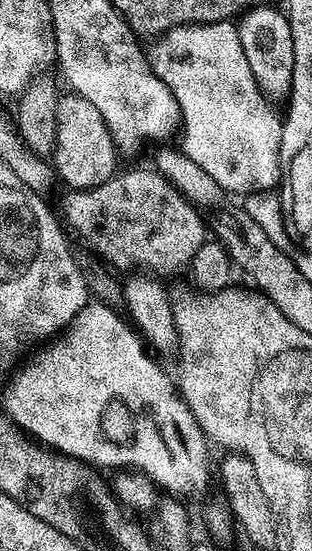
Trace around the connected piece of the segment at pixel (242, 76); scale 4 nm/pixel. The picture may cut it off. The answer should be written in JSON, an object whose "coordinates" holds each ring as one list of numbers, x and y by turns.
{"coordinates":[[224,22,174,27,151,43,150,67,178,103,181,154,196,161,231,196,275,190,278,178,284,175,283,160,278,160,282,123,275,122,262,108,264,103,248,69,248,59,240,49,237,26]]}

